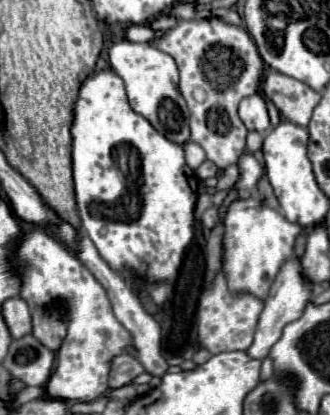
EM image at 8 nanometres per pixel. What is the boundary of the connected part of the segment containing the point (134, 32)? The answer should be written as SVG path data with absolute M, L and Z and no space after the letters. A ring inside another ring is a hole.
M130 25L130 27L124 29L124 39L132 41L132 43L146 43L146 41L150 41L158 35L162 35L162 31L152 31L148 25L140 25L140 27Z

